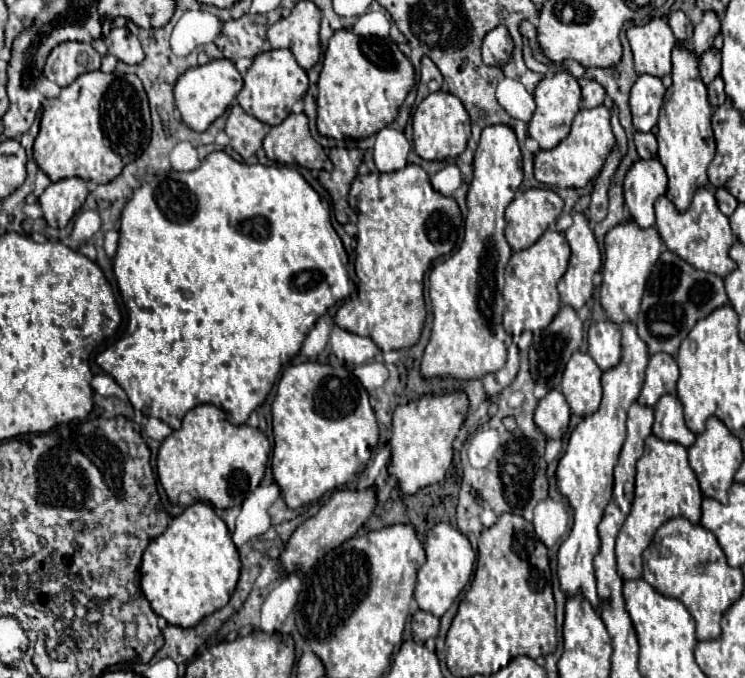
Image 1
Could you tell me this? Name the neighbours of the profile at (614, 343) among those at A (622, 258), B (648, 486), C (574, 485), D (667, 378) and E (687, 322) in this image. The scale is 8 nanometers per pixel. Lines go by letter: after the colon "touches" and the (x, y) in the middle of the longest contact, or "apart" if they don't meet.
A: touches (611, 320)
B: apart
C: touches (620, 351)
D: apart
E: apart

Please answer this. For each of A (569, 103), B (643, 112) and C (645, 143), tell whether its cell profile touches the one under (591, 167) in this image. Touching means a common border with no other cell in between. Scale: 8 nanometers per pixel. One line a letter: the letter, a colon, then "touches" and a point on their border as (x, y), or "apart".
A: touches (566, 135)
B: apart
C: apart

